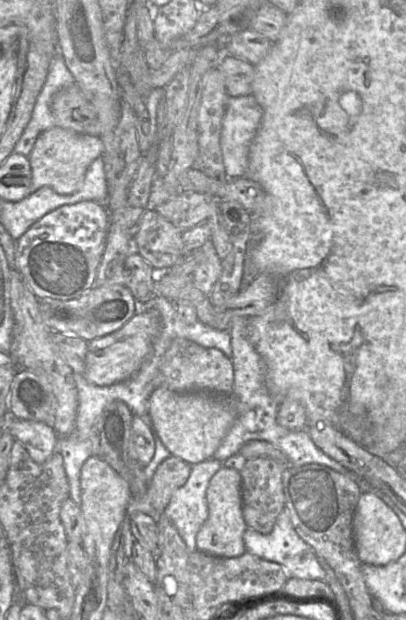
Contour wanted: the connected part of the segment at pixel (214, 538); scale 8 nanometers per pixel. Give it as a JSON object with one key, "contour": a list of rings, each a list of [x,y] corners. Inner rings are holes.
{"contour":[[[222,466],[211,478],[206,498],[208,518],[196,537],[197,550],[214,557],[234,558],[247,552],[243,535],[247,528],[242,511],[242,479],[238,471]]]}

